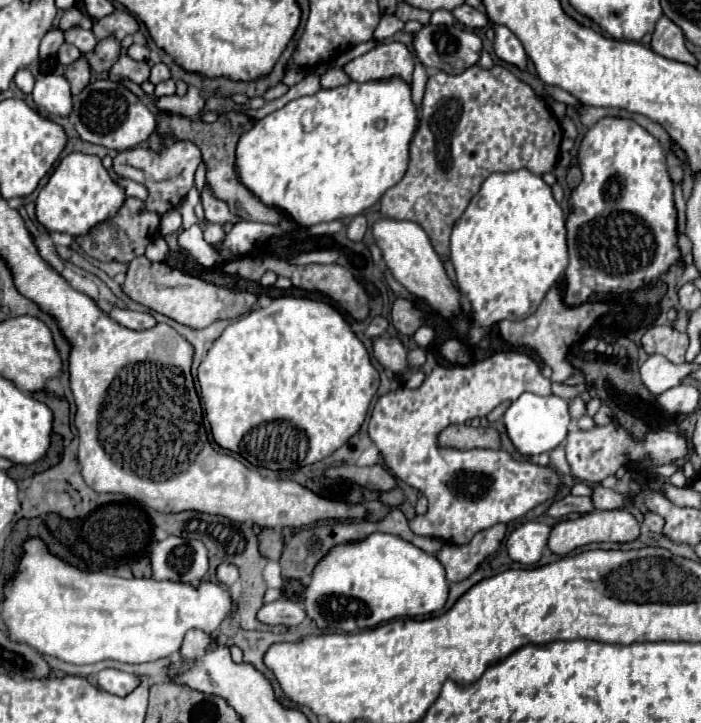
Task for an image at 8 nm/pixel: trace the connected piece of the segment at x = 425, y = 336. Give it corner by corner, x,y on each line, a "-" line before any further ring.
421,326
421,328
415,332
415,336
413,336
413,340
415,340
417,346
429,346
433,338
435,338
435,330
433,330
431,326

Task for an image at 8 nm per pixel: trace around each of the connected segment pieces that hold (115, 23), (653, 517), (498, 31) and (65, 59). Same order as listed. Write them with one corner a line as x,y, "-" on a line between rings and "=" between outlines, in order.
115,10
111,16
95,20
95,24
93,24
93,34
97,36
97,40
107,38
107,36
123,40
125,36
129,36
129,34
133,36
137,32
139,32
137,20
129,12
121,12
121,10
=
653,512
645,514
645,526
649,526
651,532
661,534
663,532
663,524
665,524
665,520
659,514
653,514
=
493,24
493,30
495,30
495,40
493,40
495,54
501,60
525,70
527,68
527,54
523,50
521,42
517,40
517,36
503,24
=
67,42
61,46
61,50
59,50
59,54
57,54
57,60
59,60
63,66
67,66
67,64
79,60
79,58
81,58
81,52
79,52
73,44
67,44

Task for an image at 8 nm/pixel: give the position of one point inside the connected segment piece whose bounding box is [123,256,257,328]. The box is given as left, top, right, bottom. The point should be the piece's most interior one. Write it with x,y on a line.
191,301

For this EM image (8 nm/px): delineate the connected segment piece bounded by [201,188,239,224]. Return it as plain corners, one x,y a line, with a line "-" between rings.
209,188
201,190
201,204
205,210
205,218
209,222
217,222
217,224
225,224
225,222
239,222
239,216
231,214
231,210
227,208
227,204
223,204
223,200
215,198
215,194

